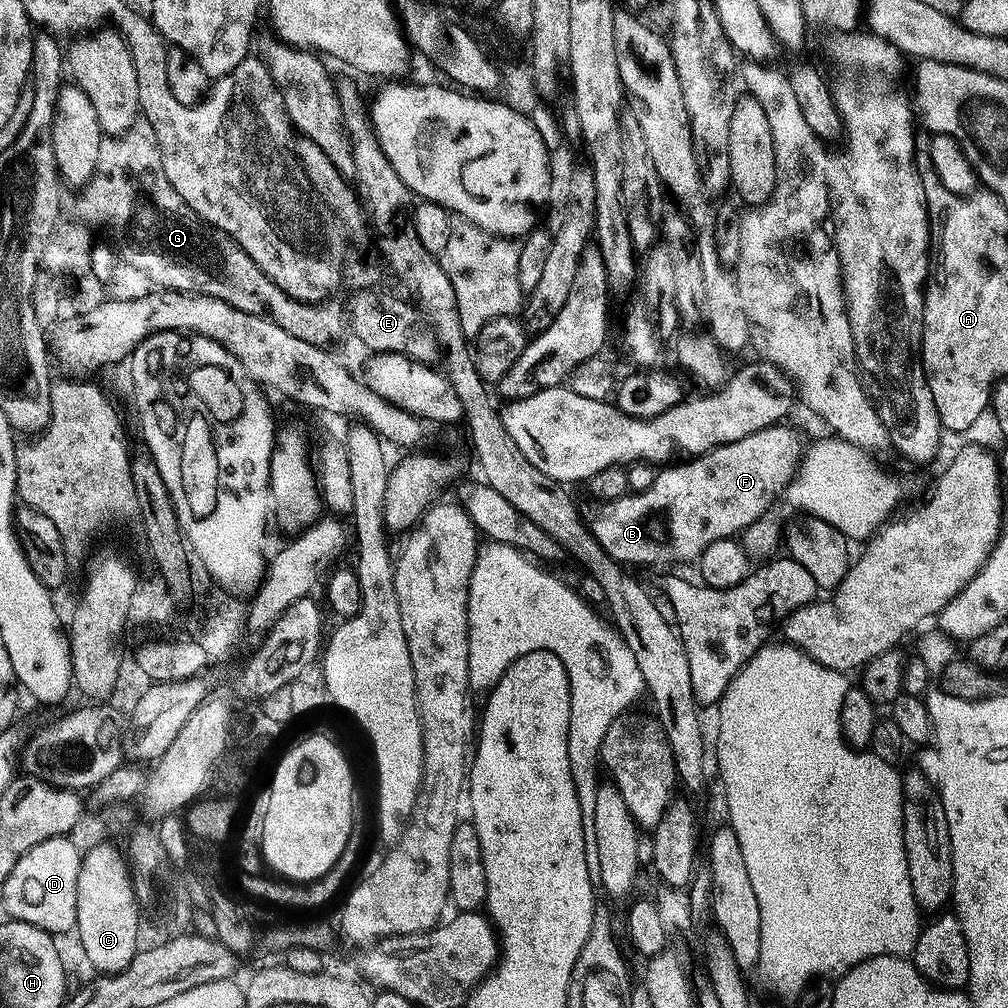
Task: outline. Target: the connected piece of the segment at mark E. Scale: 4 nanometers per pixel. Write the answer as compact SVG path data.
M378 290L361 291L354 296L352 314L350 313L352 332L355 332L357 338L374 354L402 353L403 356L408 356L421 364L439 365L440 356L442 360L442 345L437 329L431 321L427 320L423 311L414 304L412 306L396 296L379 292Z

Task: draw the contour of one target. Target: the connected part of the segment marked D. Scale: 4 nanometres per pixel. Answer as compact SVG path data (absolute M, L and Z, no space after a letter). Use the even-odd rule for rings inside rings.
M58 836L34 846L18 861L14 866L13 873L2 885L4 904L8 907L7 915L11 919L33 924L53 934L68 931L71 933L75 929L78 918L78 878L80 877L81 863L82 853L76 848L75 839Z

